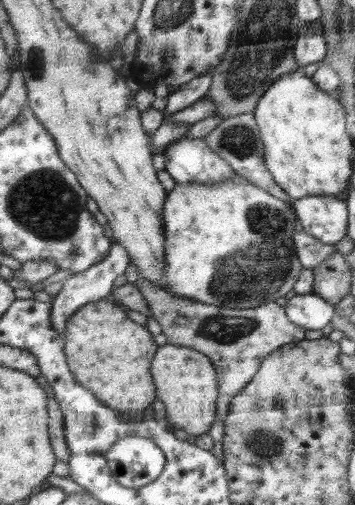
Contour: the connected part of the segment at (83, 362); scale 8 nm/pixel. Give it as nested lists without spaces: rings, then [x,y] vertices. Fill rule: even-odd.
[[[100,299],[72,314],[65,325],[65,337],[68,338],[67,362],[72,362],[72,372],[76,372],[76,378],[80,378],[88,390],[100,394],[100,401],[124,411],[128,417],[146,413],[144,408],[152,404],[156,392],[150,362],[158,346],[144,326],[132,322],[126,312],[112,302]]]

